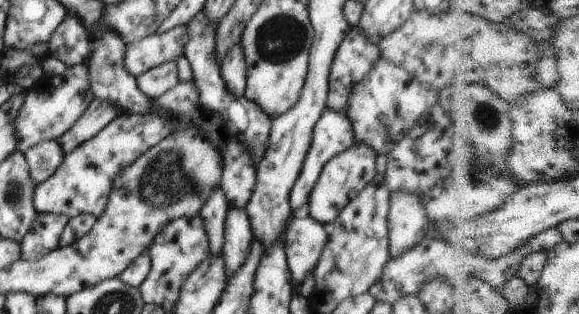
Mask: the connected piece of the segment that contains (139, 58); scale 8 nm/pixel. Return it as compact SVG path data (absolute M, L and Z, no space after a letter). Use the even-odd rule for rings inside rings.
M187 26L157 33L125 46L124 69L134 78L160 64L176 61L187 44Z

